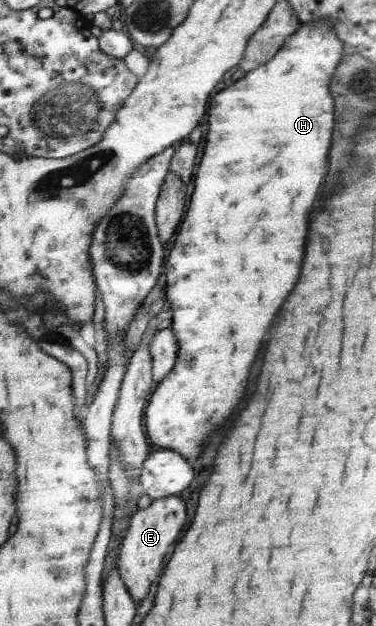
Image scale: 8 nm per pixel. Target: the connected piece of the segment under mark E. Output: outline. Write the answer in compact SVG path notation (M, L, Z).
M173 495L153 500L147 508L139 508L131 515L128 528L118 554L117 572L120 572L124 586L130 596L141 605L141 599L147 597L153 581L157 581L163 573L165 563L169 561L175 545L179 543L181 531L187 523L183 499Z

